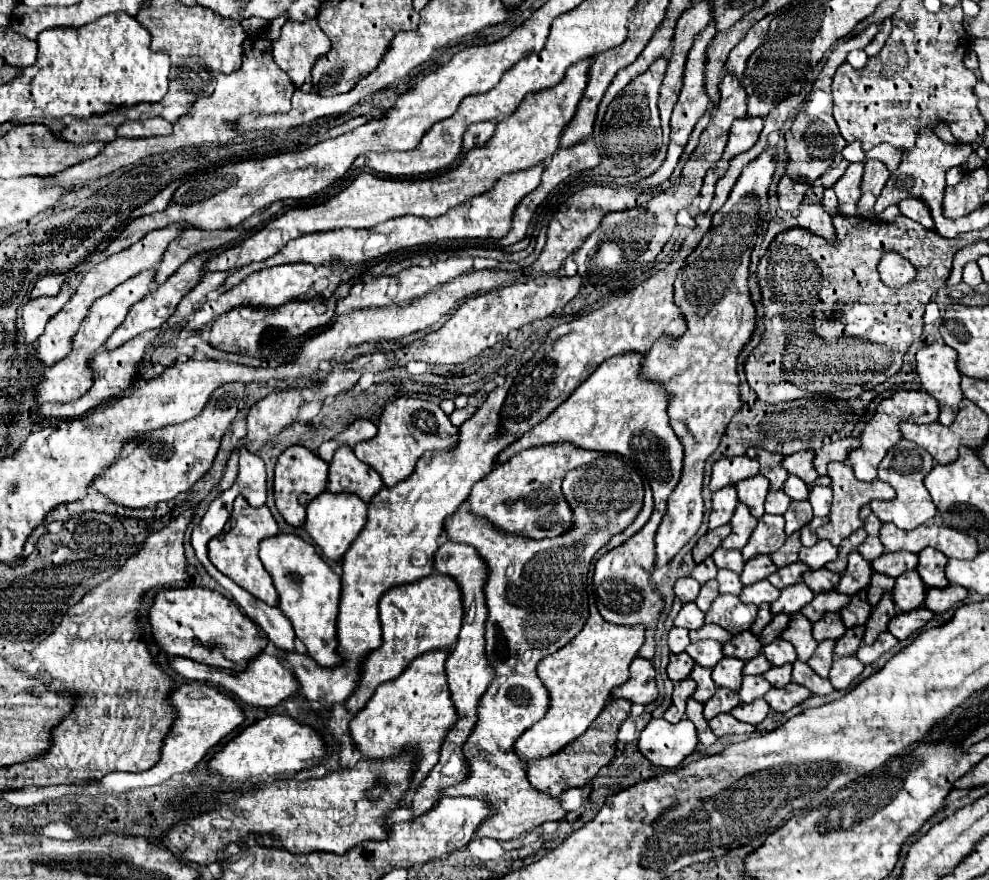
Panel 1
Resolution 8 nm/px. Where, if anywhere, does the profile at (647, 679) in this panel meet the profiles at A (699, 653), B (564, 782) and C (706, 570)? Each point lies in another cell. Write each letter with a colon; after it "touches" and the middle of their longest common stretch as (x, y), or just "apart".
A: apart
B: touches (623, 698)
C: apart

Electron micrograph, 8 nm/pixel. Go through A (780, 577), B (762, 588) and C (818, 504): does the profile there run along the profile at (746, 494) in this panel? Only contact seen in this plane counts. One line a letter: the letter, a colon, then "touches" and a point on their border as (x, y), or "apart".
A: apart
B: apart
C: apart

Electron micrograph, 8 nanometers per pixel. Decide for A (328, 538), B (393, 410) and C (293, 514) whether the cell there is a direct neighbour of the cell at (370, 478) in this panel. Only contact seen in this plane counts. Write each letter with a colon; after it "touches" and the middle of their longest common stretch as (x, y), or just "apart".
A: touches (348, 492)
B: touches (368, 466)
C: touches (327, 476)

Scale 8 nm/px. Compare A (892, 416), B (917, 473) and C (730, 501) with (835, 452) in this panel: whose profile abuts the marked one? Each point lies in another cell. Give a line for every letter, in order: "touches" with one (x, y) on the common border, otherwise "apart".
A: touches (853, 449)
B: apart
C: apart

